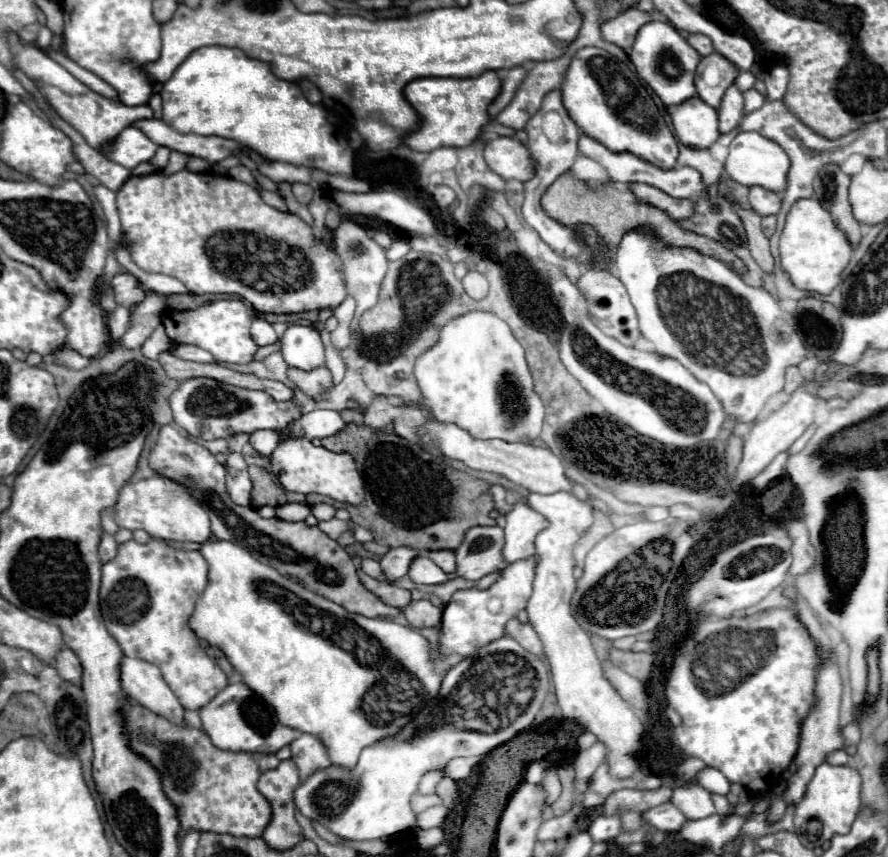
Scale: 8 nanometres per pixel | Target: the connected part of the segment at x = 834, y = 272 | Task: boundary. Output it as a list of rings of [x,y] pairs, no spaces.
[[[801,199],[791,207],[779,239],[779,257],[783,271],[789,275],[791,283],[797,289],[829,295],[841,283],[841,273],[847,267],[851,255],[853,247],[833,225],[829,213],[821,209],[821,203],[817,199]]]

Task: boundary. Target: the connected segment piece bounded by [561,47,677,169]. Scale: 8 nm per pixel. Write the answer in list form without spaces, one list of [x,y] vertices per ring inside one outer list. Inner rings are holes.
[[[583,47],[575,53],[571,59],[571,65],[565,73],[563,85],[561,85],[561,95],[563,95],[563,105],[575,125],[583,131],[589,133],[589,137],[601,141],[603,145],[609,145],[609,149],[625,149],[629,153],[637,153],[641,159],[661,167],[661,169],[671,169],[677,163],[677,139],[669,131],[667,123],[659,115],[647,87],[643,87],[641,79],[637,73],[633,73],[621,59],[613,57],[605,49],[599,47]]]

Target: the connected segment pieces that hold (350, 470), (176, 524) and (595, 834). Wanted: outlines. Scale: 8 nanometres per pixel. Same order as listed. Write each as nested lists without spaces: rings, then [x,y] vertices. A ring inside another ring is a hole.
[[[285,439],[271,455],[271,471],[287,491],[321,493],[333,497],[335,501],[351,505],[365,503],[365,487],[349,453],[331,453],[323,447],[315,447],[307,439]]]
[[[157,475],[151,479],[141,479],[137,483],[127,483],[119,491],[117,503],[113,507],[113,519],[121,529],[145,529],[155,539],[197,543],[205,543],[211,539],[211,523],[205,509],[189,495],[183,485],[177,485],[175,481],[165,481]]]
[[[619,813],[599,815],[589,827],[589,835],[593,837],[593,841],[611,841],[619,833],[621,833],[621,815]]]

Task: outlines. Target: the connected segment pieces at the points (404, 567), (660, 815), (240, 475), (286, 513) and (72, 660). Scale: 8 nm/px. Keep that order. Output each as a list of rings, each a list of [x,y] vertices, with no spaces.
[[[391,549],[387,555],[381,557],[381,569],[385,573],[385,577],[389,579],[399,579],[403,575],[407,575],[409,571],[409,561],[413,561],[413,557],[419,557],[421,553],[413,551],[413,549]]]
[[[663,803],[659,807],[651,807],[641,813],[645,825],[651,825],[659,831],[679,831],[685,823],[683,813],[673,803]]]
[[[229,453],[225,461],[225,485],[231,501],[235,505],[249,505],[251,501],[251,479],[247,473],[247,463],[243,455]]]
[[[287,503],[287,505],[279,507],[279,517],[283,521],[303,521],[307,515],[309,515],[309,507],[307,505]]]
[[[63,649],[59,655],[57,655],[57,661],[55,661],[55,669],[59,673],[61,679],[81,687],[81,675],[83,675],[83,667],[81,667],[81,661],[79,657],[71,651],[71,649]]]

